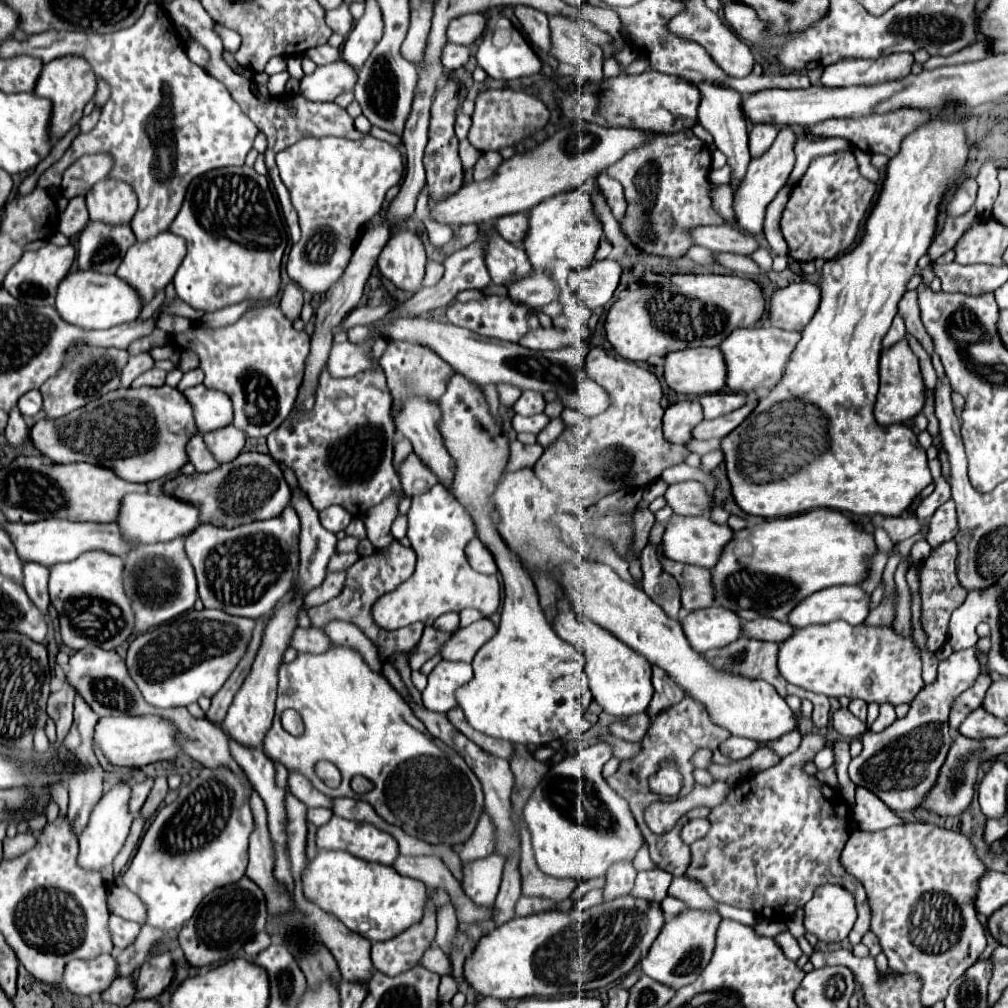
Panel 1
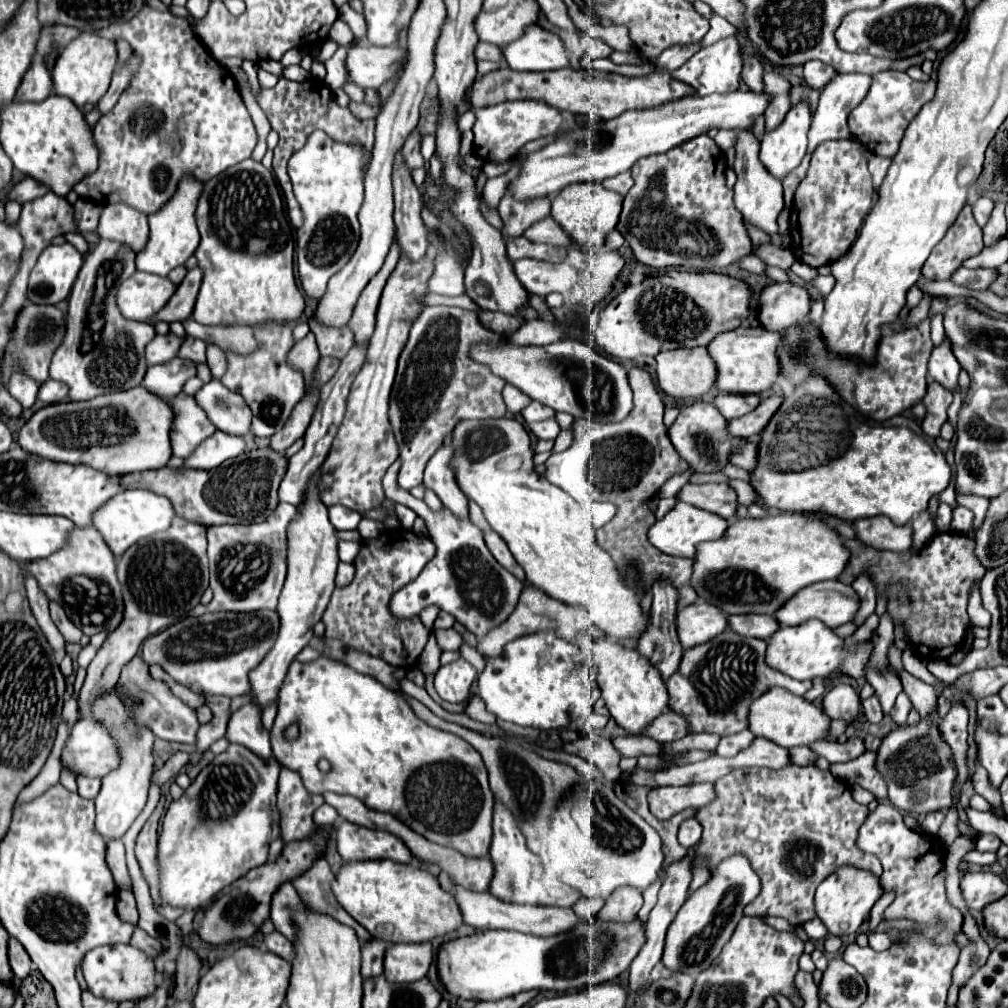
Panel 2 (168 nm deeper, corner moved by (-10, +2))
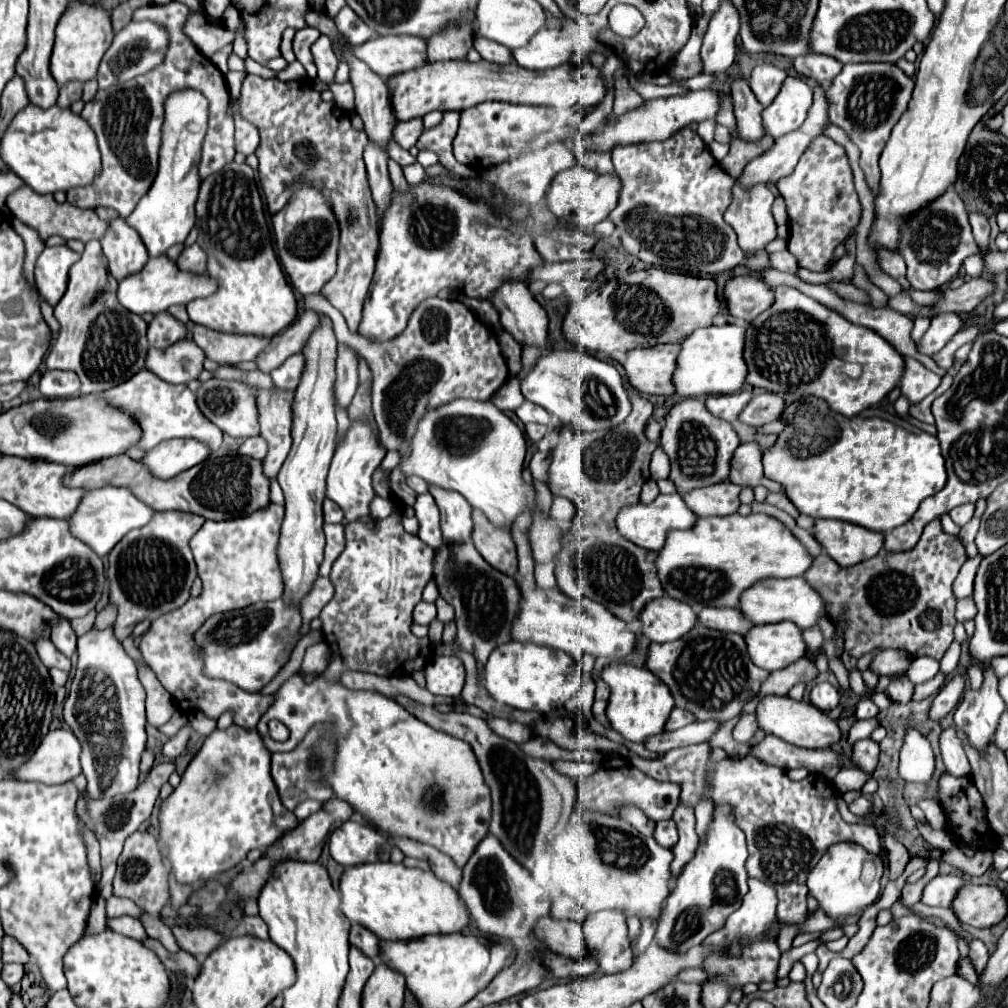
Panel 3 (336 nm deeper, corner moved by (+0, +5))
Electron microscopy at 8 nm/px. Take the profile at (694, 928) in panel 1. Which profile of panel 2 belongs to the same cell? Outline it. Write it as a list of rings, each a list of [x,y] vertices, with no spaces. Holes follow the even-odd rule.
[[[736,854],[722,860],[722,864],[718,864],[718,868],[714,870],[712,878],[688,896],[688,900],[672,920],[666,934],[662,964],[672,972],[684,972],[690,976],[698,976],[698,972],[710,968],[710,962],[714,962],[716,956],[722,952],[736,924],[744,916],[744,906],[752,902],[758,896],[758,892],[760,878],[754,874],[750,862],[744,856]]]

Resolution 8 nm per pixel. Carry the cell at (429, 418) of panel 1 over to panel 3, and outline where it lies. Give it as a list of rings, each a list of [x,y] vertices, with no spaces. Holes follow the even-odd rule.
[[[430,485],[430,493],[436,499],[436,505],[440,509],[440,527],[442,537],[448,543],[464,543],[472,537],[472,507],[468,501],[454,493],[444,491],[436,485]]]

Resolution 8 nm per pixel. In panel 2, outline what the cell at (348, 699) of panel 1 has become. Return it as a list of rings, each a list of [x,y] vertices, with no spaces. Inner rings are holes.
[[[320,656],[318,660],[314,662],[308,662],[308,664],[302,664],[298,660],[294,660],[290,664],[290,670],[288,670],[288,676],[284,680],[284,686],[280,690],[280,702],[278,702],[278,714],[276,714],[276,720],[274,720],[274,728],[272,728],[272,734],[270,734],[270,740],[272,740],[272,752],[276,756],[276,760],[298,772],[306,790],[312,792],[312,794],[322,794],[322,792],[336,792],[336,794],[350,794],[350,796],[356,796],[358,800],[362,800],[368,808],[372,810],[378,810],[378,812],[388,812],[392,816],[398,816],[398,820],[402,820],[408,828],[412,828],[414,832],[418,832],[420,836],[424,836],[426,840],[434,842],[434,844],[440,844],[440,846],[450,846],[458,852],[462,852],[464,856],[488,856],[490,852],[490,844],[492,844],[492,806],[494,806],[494,794],[490,790],[490,784],[488,784],[488,772],[486,772],[486,766],[482,762],[482,756],[476,748],[472,748],[468,742],[464,742],[462,738],[450,734],[450,732],[444,732],[440,728],[434,728],[430,726],[428,722],[420,720],[414,710],[410,708],[410,704],[406,702],[406,698],[396,692],[396,690],[390,690],[386,688],[382,682],[378,682],[376,678],[368,676],[368,674],[362,674],[362,672],[356,672],[352,670],[350,666],[342,664],[342,662],[334,662],[330,658],[324,658]],[[298,722],[300,724],[300,734],[296,740],[286,740],[286,728],[290,724]],[[320,758],[326,758],[330,760],[332,764],[332,772],[322,772],[318,770],[318,760]]]

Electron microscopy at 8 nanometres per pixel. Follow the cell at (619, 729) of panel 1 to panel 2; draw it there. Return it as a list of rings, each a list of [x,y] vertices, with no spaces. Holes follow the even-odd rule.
[[[666,710],[662,716],[658,716],[658,720],[654,720],[654,724],[650,724],[650,728],[642,730],[642,736],[650,736],[660,744],[674,742],[678,738],[684,738],[686,734],[688,734],[686,720],[672,710]]]

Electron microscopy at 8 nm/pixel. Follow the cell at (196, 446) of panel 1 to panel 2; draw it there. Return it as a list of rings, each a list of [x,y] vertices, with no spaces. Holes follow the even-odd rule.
[[[180,392],[170,400],[170,404],[176,412],[174,426],[170,432],[172,452],[174,456],[186,458],[190,456],[190,452],[194,452],[194,448],[198,448],[202,440],[208,438],[208,434],[214,434],[216,428],[210,424],[210,420],[192,396]]]

